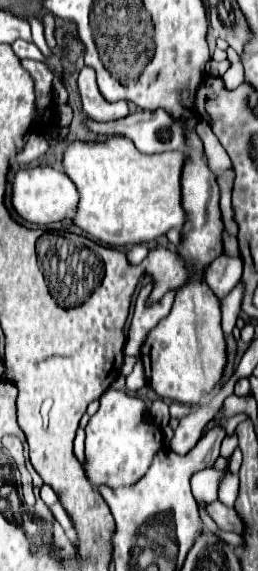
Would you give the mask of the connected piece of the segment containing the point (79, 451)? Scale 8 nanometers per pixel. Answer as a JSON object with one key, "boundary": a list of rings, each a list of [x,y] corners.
{"boundary":[[[82,421],[80,427],[78,427],[78,431],[76,431],[76,437],[74,437],[74,455],[80,461],[84,461],[84,427],[86,427],[86,423]]]}

